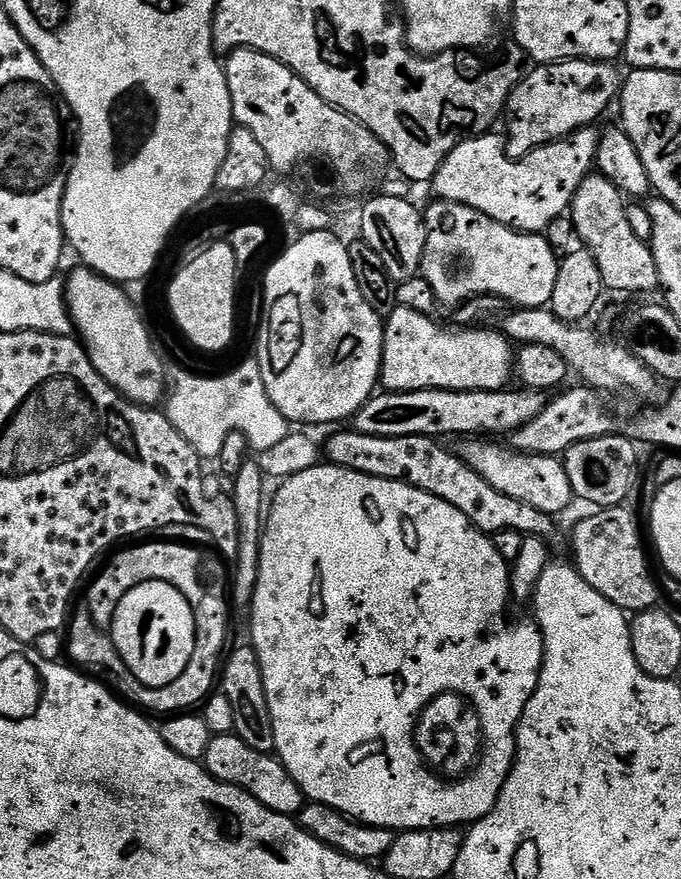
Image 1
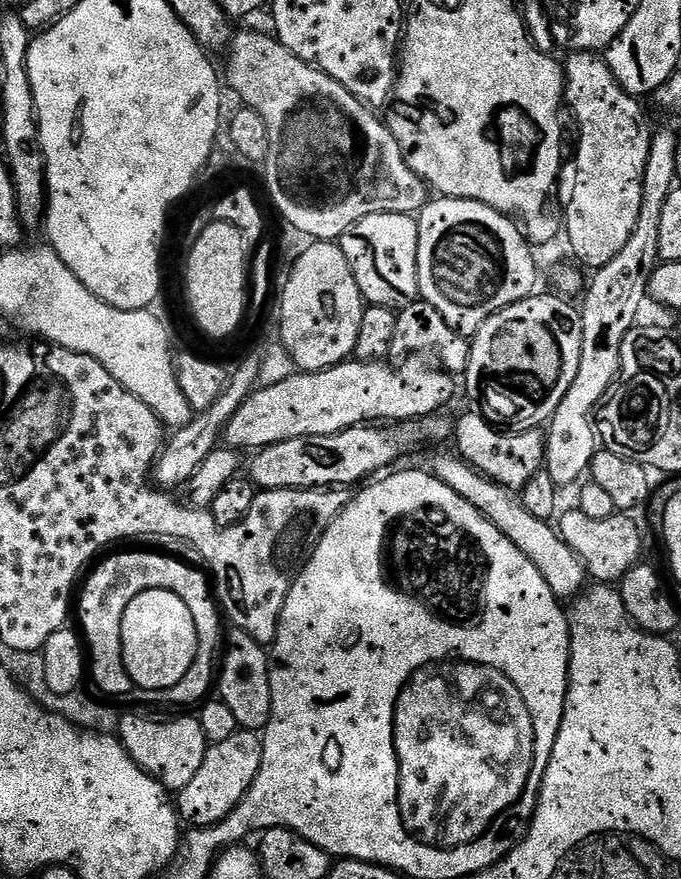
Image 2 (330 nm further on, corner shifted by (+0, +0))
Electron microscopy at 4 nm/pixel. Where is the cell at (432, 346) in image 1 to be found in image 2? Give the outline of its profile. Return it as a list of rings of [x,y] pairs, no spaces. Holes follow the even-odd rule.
[[[352,358],[320,372],[297,370],[283,382],[266,384],[250,393],[225,426],[223,443],[237,450],[259,450],[294,438],[338,434],[369,422],[403,422],[431,417],[439,413],[436,411],[443,404],[451,402],[456,384],[443,367],[431,368],[420,360],[423,359],[408,358],[393,366],[379,360]]]

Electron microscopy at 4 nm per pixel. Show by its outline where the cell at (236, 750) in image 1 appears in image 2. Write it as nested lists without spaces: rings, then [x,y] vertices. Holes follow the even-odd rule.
[[[243,730],[230,734],[223,742],[209,744],[206,758],[202,758],[202,766],[198,766],[198,774],[194,774],[175,797],[181,821],[192,828],[208,828],[224,821],[250,790],[262,766],[263,749],[264,741],[257,733]]]

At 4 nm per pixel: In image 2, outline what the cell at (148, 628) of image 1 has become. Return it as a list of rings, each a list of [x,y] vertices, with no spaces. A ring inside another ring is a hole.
[[[161,588],[146,590],[126,606],[120,645],[133,685],[137,689],[160,692],[182,682],[186,670],[190,670],[190,662],[194,662],[198,646],[194,617],[178,594]]]

